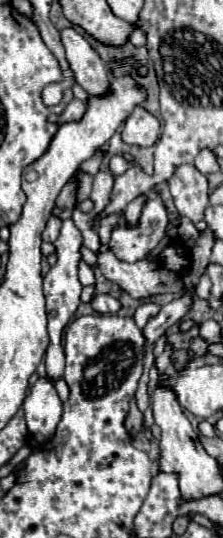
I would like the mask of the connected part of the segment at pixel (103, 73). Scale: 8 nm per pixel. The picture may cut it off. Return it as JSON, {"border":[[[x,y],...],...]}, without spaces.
{"border":[[[63,29],[61,39],[77,83],[93,97],[109,95],[111,91],[109,71],[101,61],[101,57],[85,41],[85,37],[79,35],[75,29]]]}

